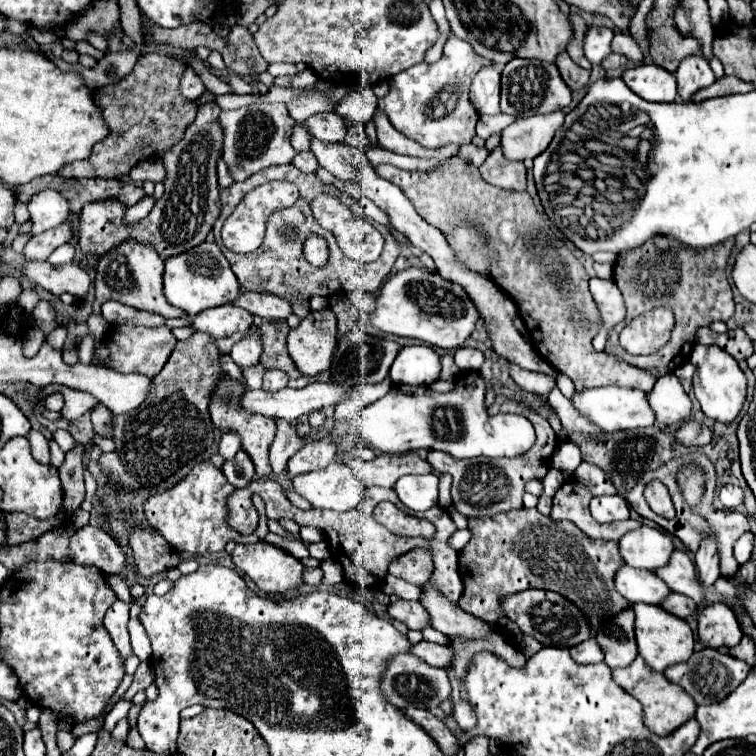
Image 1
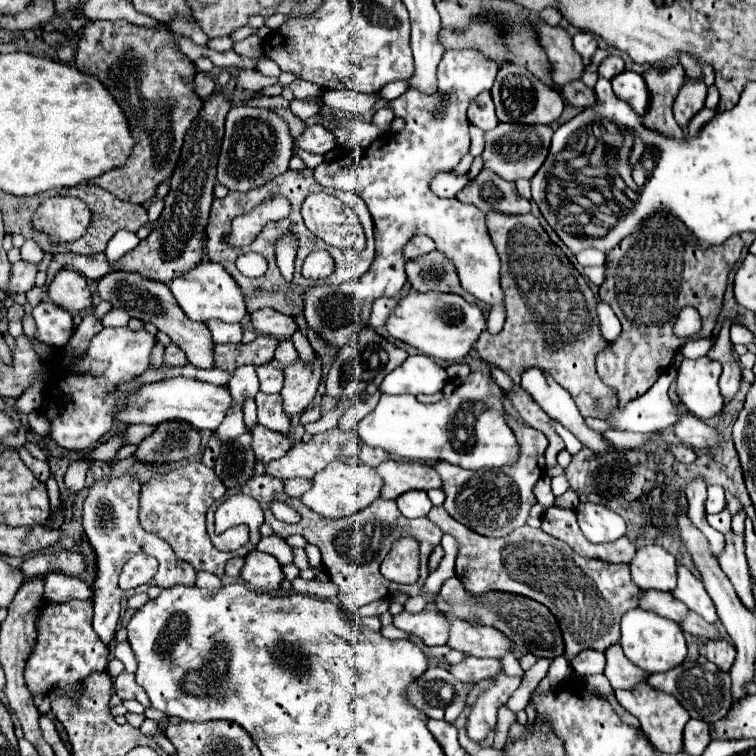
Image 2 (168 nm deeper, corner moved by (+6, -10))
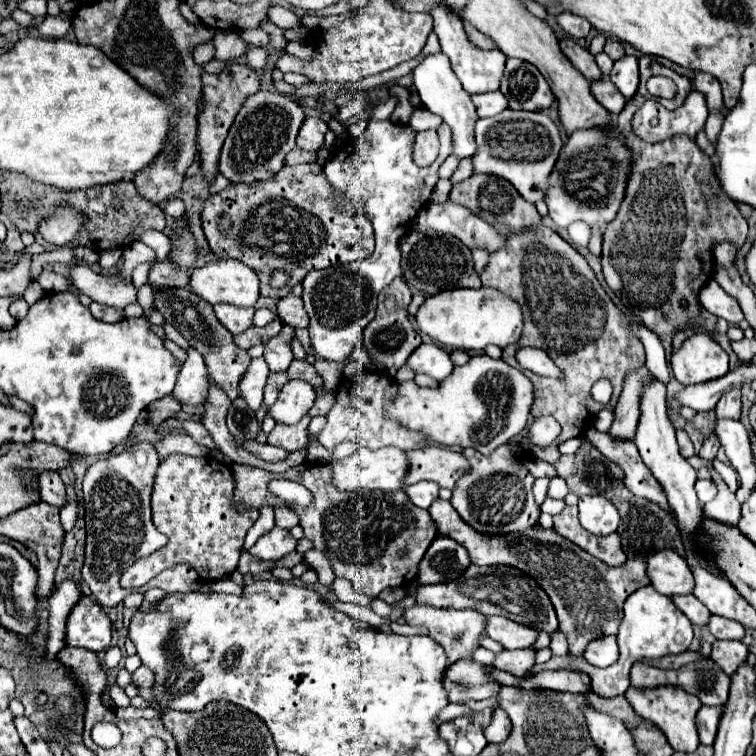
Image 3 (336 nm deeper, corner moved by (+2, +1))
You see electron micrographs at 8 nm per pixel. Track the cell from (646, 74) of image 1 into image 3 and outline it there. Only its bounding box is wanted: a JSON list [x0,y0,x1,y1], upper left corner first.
[610,57,640,101]

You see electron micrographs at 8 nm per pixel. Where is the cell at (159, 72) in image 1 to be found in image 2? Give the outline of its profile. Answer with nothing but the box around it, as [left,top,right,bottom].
[76,20,202,204]

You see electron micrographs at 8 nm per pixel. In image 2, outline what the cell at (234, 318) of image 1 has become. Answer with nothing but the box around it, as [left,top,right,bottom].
[206,320,242,344]

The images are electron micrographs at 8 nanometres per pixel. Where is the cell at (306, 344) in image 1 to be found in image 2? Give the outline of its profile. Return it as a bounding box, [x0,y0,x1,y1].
[280,358,322,418]

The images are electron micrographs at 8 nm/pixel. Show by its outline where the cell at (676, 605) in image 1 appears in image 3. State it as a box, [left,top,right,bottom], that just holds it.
[706,615,744,639]

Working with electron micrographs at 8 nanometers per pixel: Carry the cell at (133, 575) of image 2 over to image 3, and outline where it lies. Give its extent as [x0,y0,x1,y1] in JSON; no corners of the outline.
[120,453,259,589]

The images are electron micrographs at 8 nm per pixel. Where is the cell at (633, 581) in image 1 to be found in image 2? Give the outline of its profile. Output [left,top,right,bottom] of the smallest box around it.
[640,590,688,622]

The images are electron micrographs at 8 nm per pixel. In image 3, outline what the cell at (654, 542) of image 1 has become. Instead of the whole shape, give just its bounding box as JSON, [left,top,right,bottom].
[646,549,692,595]

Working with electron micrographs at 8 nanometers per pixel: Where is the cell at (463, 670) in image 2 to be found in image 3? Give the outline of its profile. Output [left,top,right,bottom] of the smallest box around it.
[494,649,534,677]

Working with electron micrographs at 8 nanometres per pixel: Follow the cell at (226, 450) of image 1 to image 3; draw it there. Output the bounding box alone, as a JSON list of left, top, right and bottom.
[240,357,268,411]

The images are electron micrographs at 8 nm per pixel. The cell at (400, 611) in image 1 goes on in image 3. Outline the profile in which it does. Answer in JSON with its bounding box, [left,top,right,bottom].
[404,605,484,663]

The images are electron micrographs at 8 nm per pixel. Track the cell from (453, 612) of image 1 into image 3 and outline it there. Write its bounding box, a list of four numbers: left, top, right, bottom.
[486,617,538,649]

